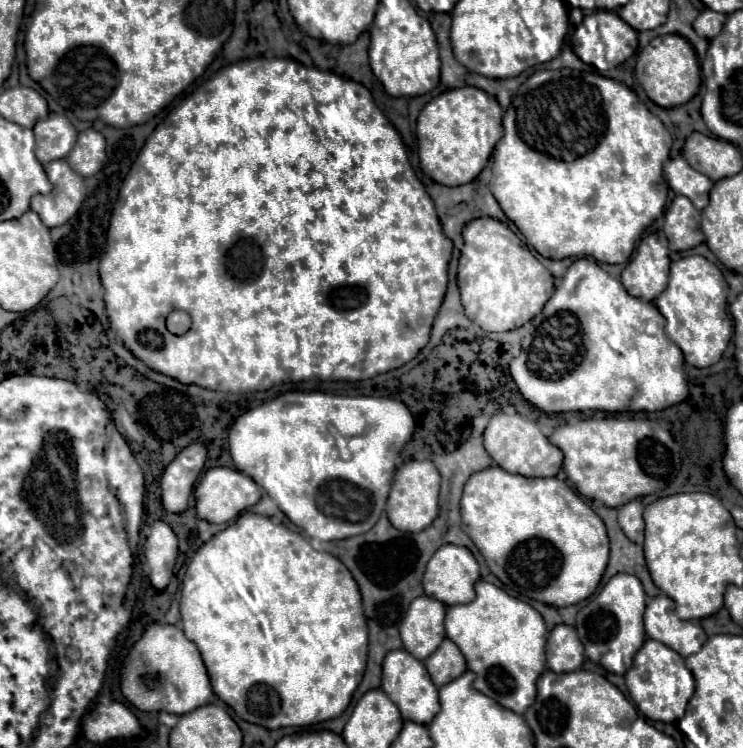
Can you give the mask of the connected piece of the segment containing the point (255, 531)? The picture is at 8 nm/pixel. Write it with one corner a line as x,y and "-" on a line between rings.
244,512
234,524
214,534
206,544
202,544
196,550
182,584
180,616
184,634
202,652
208,676
212,680
214,694
222,702
226,702
242,720
264,726
268,730
276,730
282,726
308,726
308,724
338,718
348,708
352,694
358,688
358,682
362,680
362,674
366,668
366,652
368,652
366,618
362,612
362,598
360,598
358,584
348,572
348,568
336,556
314,550
306,540
302,540
298,532
292,532
286,526
276,526
270,518
264,518
252,512

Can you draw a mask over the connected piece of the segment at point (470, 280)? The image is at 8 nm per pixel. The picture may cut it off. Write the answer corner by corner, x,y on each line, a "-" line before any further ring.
476,218
464,228
464,248
458,264
458,288
464,304
466,316
480,328
488,332
508,332
520,328
538,316
554,292
552,274
532,256
532,252
520,246
518,236
500,220
494,218

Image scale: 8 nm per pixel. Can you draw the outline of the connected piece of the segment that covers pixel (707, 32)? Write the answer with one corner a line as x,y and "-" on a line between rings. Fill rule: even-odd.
704,10
696,20
694,20
694,30
698,36
706,38
706,40
712,40
714,36
718,36
724,28
724,20
726,20
726,14
720,14
720,12
714,12
714,10

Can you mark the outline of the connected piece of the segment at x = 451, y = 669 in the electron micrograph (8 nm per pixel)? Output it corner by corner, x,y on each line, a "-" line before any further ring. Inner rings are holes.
444,638
438,650
424,660
424,666
428,668
428,674
432,676
432,682
436,686
444,686
456,676
460,676
466,670
466,660
462,652
452,644
452,640

